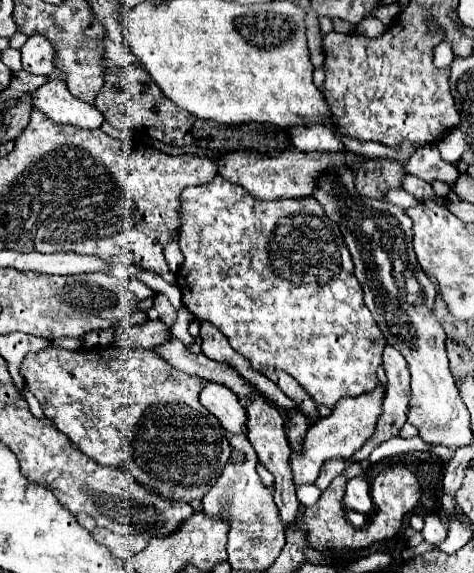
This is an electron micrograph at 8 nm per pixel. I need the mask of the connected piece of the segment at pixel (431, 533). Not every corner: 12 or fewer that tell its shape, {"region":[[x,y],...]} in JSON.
{"region":[[437,515],[425,517],[423,539],[427,543],[441,543],[447,531]]}

